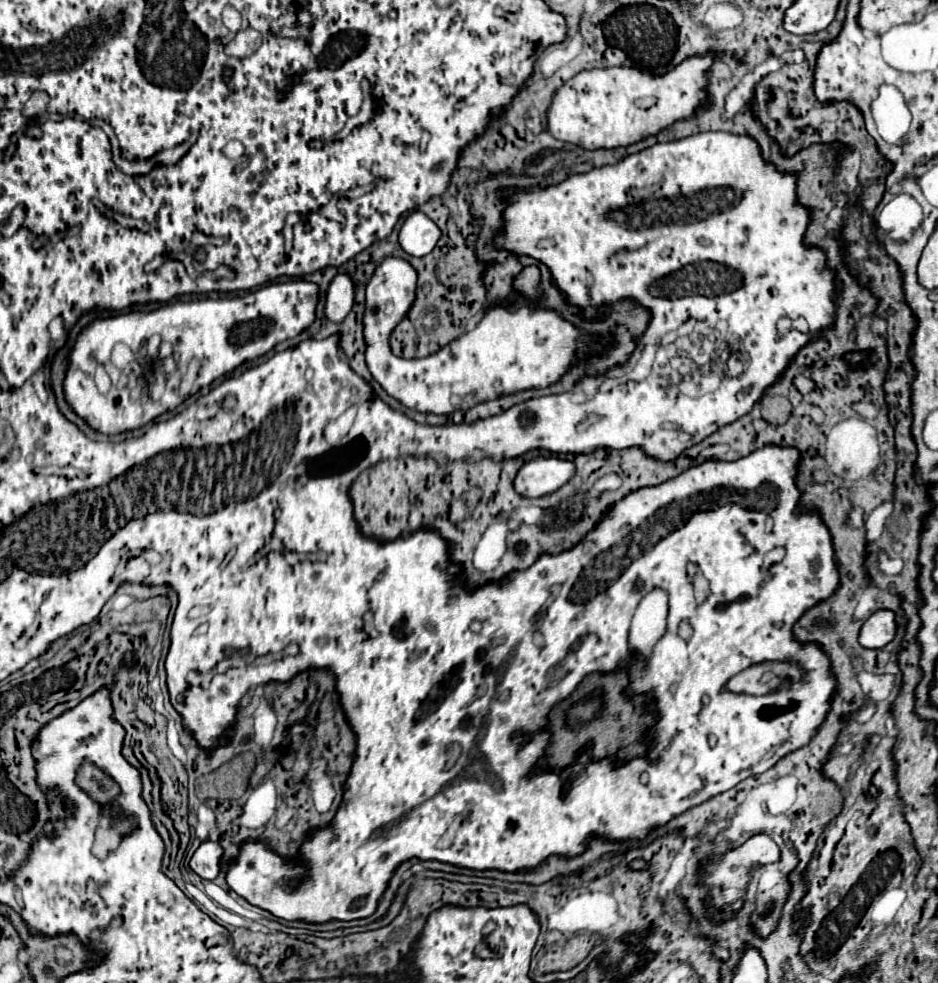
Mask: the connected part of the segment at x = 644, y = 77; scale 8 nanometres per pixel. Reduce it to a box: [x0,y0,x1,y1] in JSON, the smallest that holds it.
[549,53,715,149]

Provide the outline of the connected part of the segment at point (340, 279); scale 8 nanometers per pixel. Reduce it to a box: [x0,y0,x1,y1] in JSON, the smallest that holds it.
[325,273,355,323]

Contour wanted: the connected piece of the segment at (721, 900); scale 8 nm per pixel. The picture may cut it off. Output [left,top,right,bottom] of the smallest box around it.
[707,835,781,915]

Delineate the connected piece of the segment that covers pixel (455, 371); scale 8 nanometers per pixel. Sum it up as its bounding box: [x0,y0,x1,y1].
[365,257,605,413]

